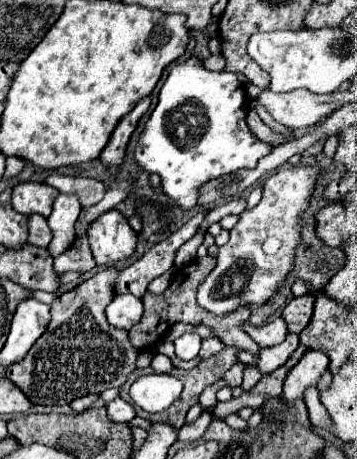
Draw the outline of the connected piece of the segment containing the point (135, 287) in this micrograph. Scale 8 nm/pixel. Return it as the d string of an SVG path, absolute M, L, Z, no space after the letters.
M198 213L184 227L174 231L168 239L156 243L138 261L128 265L116 281L116 293L132 293L136 297L142 297L146 293L148 283L158 275L166 273L174 265L174 255L178 247L196 235L202 219L204 219L204 213Z

